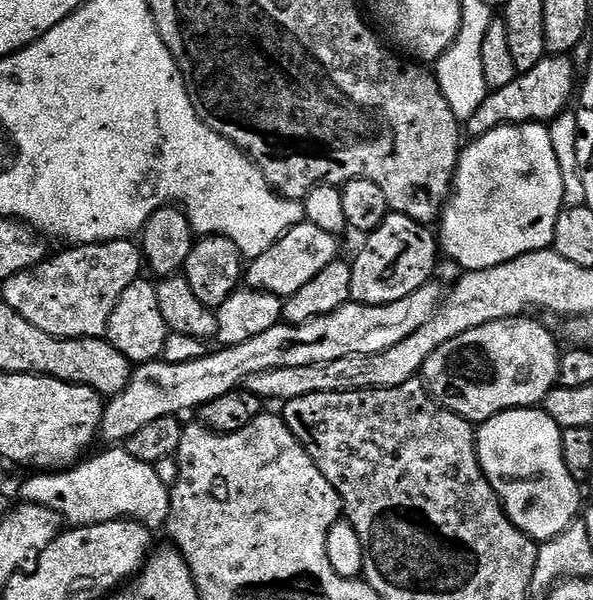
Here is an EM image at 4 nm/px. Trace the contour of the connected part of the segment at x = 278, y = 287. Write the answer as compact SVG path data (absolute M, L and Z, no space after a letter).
M306 222L295 224L280 238L265 254L254 257L245 268L245 284L248 288L257 288L261 292L268 292L280 298L297 294L301 286L313 282L325 266L340 259L340 237L321 230L321 226L313 226Z

